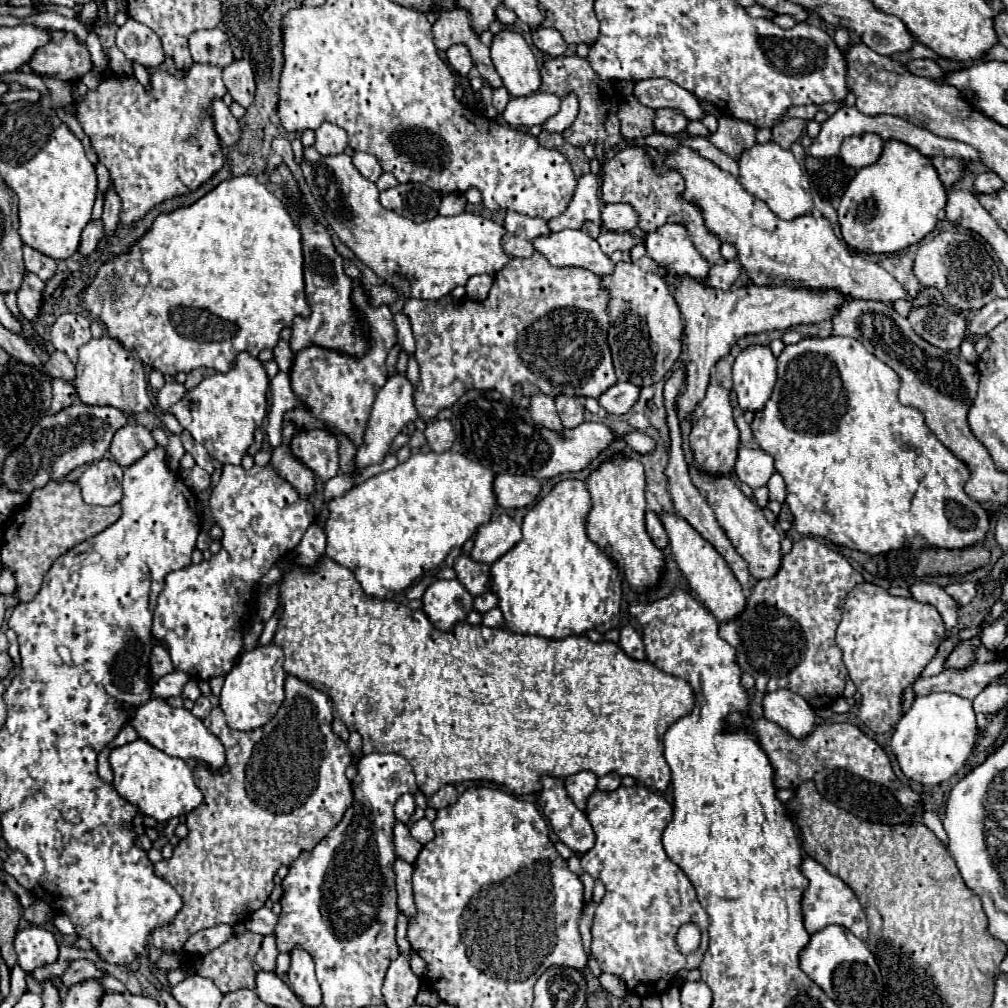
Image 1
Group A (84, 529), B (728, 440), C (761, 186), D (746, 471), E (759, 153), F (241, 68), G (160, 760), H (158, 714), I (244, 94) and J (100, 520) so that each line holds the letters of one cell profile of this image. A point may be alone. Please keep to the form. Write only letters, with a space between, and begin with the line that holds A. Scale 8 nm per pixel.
A J
B
C E
D
F I
G
H

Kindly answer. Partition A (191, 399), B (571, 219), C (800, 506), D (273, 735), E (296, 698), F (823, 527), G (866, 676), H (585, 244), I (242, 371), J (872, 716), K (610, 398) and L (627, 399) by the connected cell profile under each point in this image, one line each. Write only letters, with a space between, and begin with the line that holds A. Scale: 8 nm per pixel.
A I
B
C F
D E
G J
H
K L

